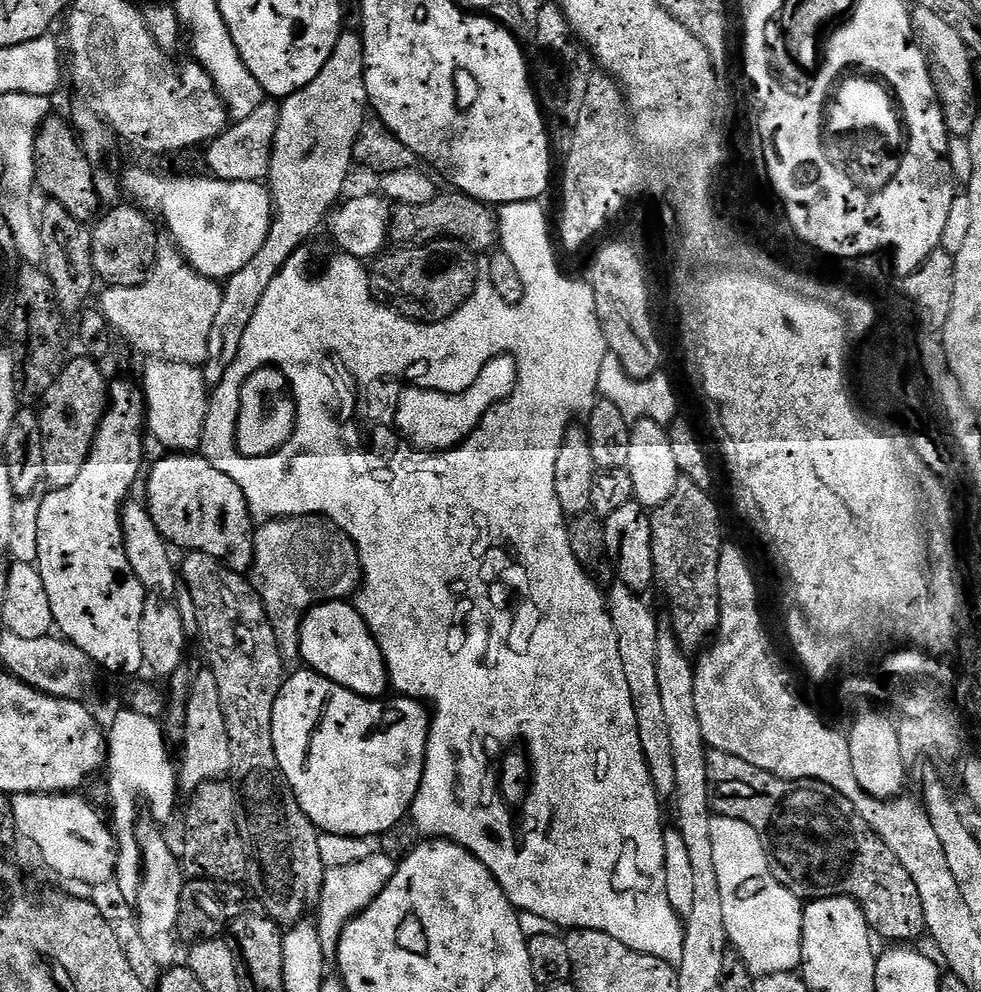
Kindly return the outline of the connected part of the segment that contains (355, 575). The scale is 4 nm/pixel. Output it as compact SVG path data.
M285 516L283 520L270 520L255 529L255 558L250 569L250 583L260 596L267 618L274 628L280 657L285 665L300 660L300 627L310 609L332 600L347 601L355 597L362 583L360 555L354 542L333 520L324 516Z

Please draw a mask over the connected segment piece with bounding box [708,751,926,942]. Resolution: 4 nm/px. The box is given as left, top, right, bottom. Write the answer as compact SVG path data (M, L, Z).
M713 751L708 757L708 766L710 769L713 813L716 816L725 816L726 818L734 818L738 822L746 822L746 826L750 826L760 835L764 848L768 852L768 861L772 867L772 873L776 875L778 882L782 886L786 886L786 890L794 893L800 901L811 902L813 900L821 900L822 898L848 896L855 904L863 908L868 927L872 929L879 939L881 936L884 940L892 940L888 942L912 942L908 940L916 940L920 935L922 937L925 935L922 898L918 898L918 886L914 886L914 878L910 878L910 874L906 874L906 869L903 868L902 862L898 862L898 858L894 858L894 850L890 850L890 846L886 846L882 842L882 838L860 817L858 810L854 810L854 806L848 801L846 796L842 795L838 790L831 788L829 784L823 784L817 780L787 780L786 778L778 778L772 772L758 770L758 766L750 766L750 762L742 762L742 758L734 758L734 754L726 754L725 752Z

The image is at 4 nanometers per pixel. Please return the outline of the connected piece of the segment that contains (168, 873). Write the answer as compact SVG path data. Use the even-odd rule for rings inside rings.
M151 818L141 819L136 826L138 846L142 846L142 890L134 912L140 915L140 940L144 948L163 966L172 966L176 960L176 936L180 926L178 910L180 900L186 894L186 873L181 857L168 845L159 823Z

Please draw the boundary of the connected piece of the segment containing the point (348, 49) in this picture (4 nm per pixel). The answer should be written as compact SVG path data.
M341 31L338 42L334 42L334 50L326 66L322 66L322 74L318 74L310 86L283 97L280 104L276 141L272 147L272 161L266 177L267 187L272 193L272 225L266 234L266 242L262 242L262 250L258 250L258 254L254 254L254 258L250 258L250 262L246 262L238 274L228 277L223 285L222 306L218 306L214 326L210 326L210 346L202 365L204 381L209 389L215 390L219 386L234 358L238 358L242 334L246 334L246 326L250 326L250 318L254 318L254 310L258 310L258 302L262 302L262 294L266 294L270 282L274 282L288 259L305 247L303 244L307 242L308 236L314 235L320 223L329 219L334 205L345 195L344 183L348 180L348 171L354 168L354 142L370 108L364 77L364 38L359 31L348 31Z

